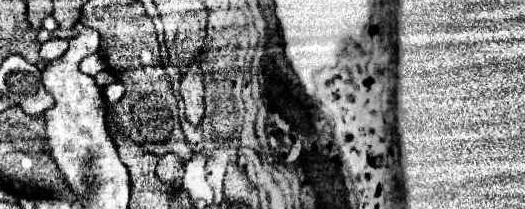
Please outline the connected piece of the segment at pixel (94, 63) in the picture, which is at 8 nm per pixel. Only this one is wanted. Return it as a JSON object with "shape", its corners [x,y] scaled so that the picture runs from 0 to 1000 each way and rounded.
{"shape":[[[189,254],[181,263],[166,263],[152,306],[152,335],[175,368],[192,349],[192,340],[208,340],[208,311],[204,311],[204,282]]]}

